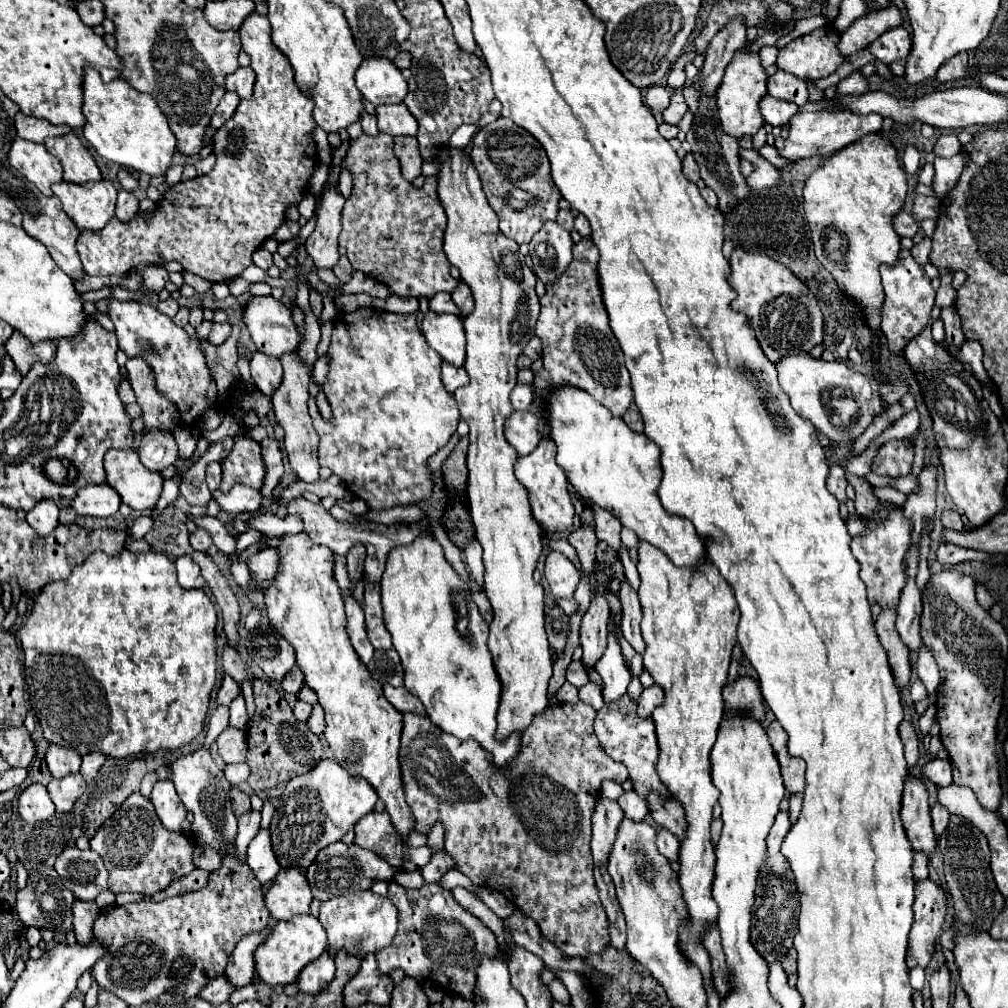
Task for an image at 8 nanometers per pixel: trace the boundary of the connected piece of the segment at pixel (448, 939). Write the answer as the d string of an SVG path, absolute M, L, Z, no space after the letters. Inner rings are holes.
M391 882L387 898L399 910L399 928L393 942L375 952L379 970L389 974L401 968L411 978L433 980L439 988L473 1000L475 960L483 954L497 956L495 934L479 918L463 910L451 892L443 890L439 884L423 884L417 890L407 890Z

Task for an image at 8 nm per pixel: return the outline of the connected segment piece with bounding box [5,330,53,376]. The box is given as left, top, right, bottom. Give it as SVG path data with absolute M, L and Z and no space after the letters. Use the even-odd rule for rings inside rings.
M15 330L13 336L5 342L5 348L7 348L9 356L13 358L17 370L23 376L31 370L31 366L35 362L51 362L53 360L53 356L51 356L51 350L53 348L49 346L49 342L43 342L39 346L33 346L23 334L19 334L19 330Z

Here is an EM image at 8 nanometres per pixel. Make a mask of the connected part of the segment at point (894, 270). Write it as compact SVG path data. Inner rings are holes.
M901 250L897 264L883 264L879 270L885 292L885 302L881 306L881 334L887 338L887 346L891 352L900 352L931 324L935 290L931 288L931 280L925 274L923 266L913 260L909 250Z

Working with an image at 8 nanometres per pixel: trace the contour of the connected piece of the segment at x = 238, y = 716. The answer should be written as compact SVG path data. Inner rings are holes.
M243 692L237 694L237 698L229 704L229 710L231 710L231 726L233 728L243 728L247 724L247 706L245 706L245 698L243 698Z

